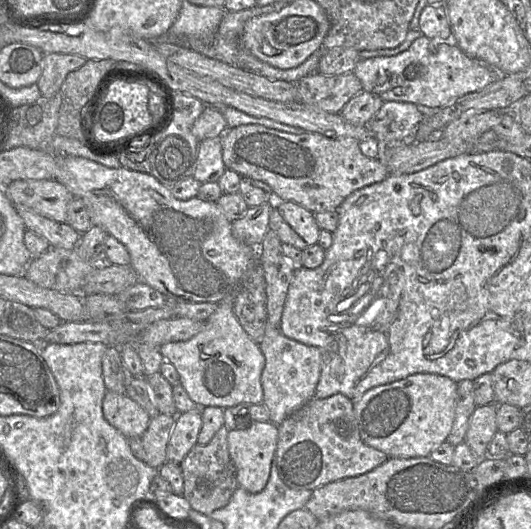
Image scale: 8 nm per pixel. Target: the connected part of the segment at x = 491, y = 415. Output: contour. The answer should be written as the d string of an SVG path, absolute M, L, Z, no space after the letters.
M497 403L476 406L470 417L464 441L480 459L487 456L488 445L498 431L496 410Z

